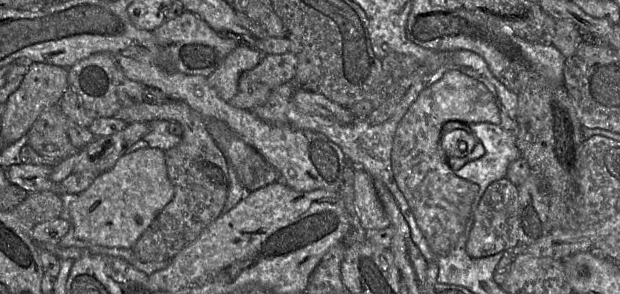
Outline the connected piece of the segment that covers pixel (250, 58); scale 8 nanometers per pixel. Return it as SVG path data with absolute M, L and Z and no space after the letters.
M239 45L223 60L221 65L207 77L219 97L231 100L237 93L238 80L242 73L253 69L261 60L262 53L255 48Z

